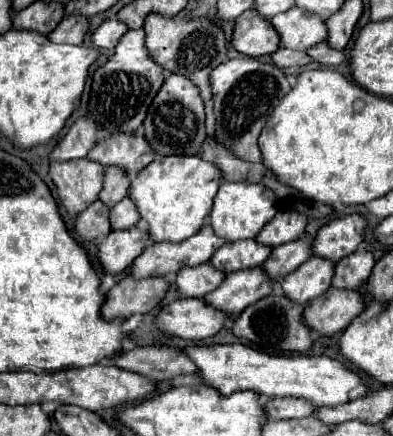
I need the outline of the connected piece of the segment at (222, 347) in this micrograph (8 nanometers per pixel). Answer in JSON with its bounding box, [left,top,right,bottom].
[184,344,370,410]

